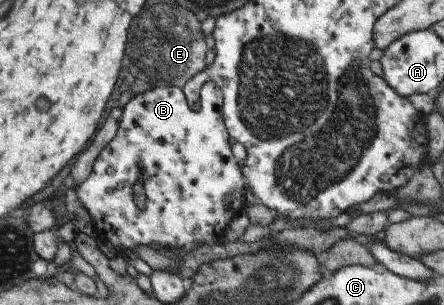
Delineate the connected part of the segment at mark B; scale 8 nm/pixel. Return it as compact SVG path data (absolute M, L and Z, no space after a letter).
M205 82L199 90L200 111L188 106L177 86L152 87L134 95L123 108L114 139L98 154L88 179L75 186L78 201L90 215L96 238L110 243L121 256L124 251L137 253L138 247L183 247L195 242L219 243L225 229L244 209L245 179L241 166L232 155L229 133L224 123L222 91Z

